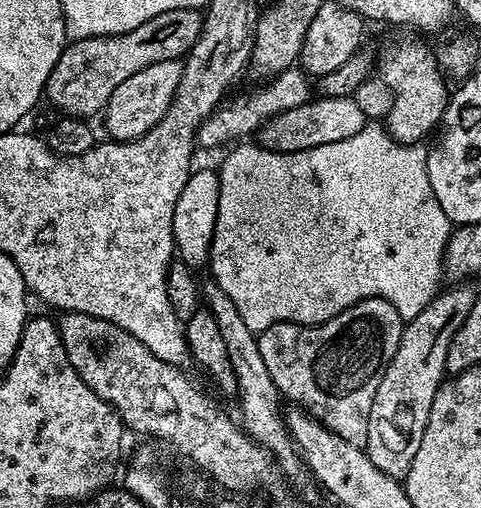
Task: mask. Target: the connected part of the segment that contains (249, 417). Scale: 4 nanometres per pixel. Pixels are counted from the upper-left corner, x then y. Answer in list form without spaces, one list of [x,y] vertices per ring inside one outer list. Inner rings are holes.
[[[209,281],[203,287],[203,303],[208,311],[215,317],[215,325],[219,325],[219,333],[223,342],[227,345],[227,358],[231,360],[231,369],[235,371],[237,382],[237,394],[235,402],[241,406],[240,426],[246,435],[251,436],[260,447],[265,448],[274,459],[277,466],[281,468],[281,474],[286,480],[293,481],[303,475],[303,464],[297,453],[297,446],[293,438],[289,436],[289,430],[285,428],[285,417],[283,414],[283,396],[277,390],[275,381],[271,381],[271,373],[267,373],[267,365],[263,356],[259,353],[257,335],[239,317],[239,309],[235,309],[235,301],[223,293],[218,283]]]

